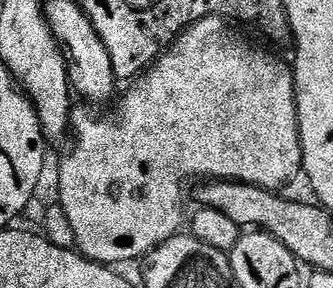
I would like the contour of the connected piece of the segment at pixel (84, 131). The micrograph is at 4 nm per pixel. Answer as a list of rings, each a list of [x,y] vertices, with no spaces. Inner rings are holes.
[[[207,17],[206,19],[202,19],[201,21],[194,22],[190,28],[184,30],[183,33],[180,34],[179,37],[176,38],[175,41],[172,42],[171,45],[167,46],[161,52],[160,56],[156,58],[154,64],[145,72],[143,75],[135,78],[127,86],[128,89],[122,96],[115,102],[116,110],[113,113],[108,113],[105,117],[99,117],[96,112],[91,108],[88,109],[80,109],[80,107],[73,108],[72,110],[72,120],[70,122],[71,132],[76,133],[76,146],[73,147],[72,150],[69,151],[68,154],[65,155],[64,158],[60,161],[60,196],[58,196],[58,202],[61,207],[63,207],[66,211],[66,216],[70,219],[70,224],[73,227],[74,231],[74,239],[76,240],[75,248],[79,250],[79,252],[83,253],[85,257],[88,258],[89,261],[99,261],[100,264],[106,265],[109,267],[119,266],[119,261],[136,261],[142,258],[145,258],[152,250],[157,249],[159,245],[170,237],[175,237],[177,233],[181,232],[183,223],[185,224],[186,215],[184,219],[184,181],[188,181],[191,177],[200,177],[196,179],[219,179],[221,181],[241,181],[242,183],[246,183],[247,185],[256,185],[260,189],[270,189],[273,191],[283,190],[283,185],[288,185],[292,180],[297,176],[298,178],[302,173],[302,166],[304,164],[304,156],[302,155],[302,147],[300,146],[300,124],[298,123],[298,119],[296,118],[296,79],[293,73],[293,70],[290,68],[289,62],[288,65],[284,61],[279,61],[278,58],[275,57],[272,53],[267,53],[264,49],[255,49],[254,46],[251,45],[248,41],[243,41],[242,38],[239,37],[238,34],[235,33],[232,29],[233,26],[229,24],[227,20],[223,17]]]

